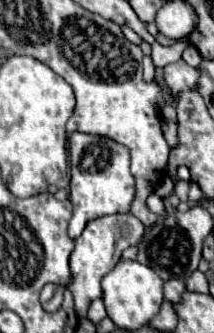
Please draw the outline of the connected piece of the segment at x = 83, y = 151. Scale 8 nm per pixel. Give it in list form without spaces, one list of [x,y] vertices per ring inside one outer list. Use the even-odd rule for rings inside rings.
[[[72,133],[68,137],[70,151],[70,201],[78,215],[86,215],[86,219],[98,219],[114,213],[130,213],[130,205],[136,195],[134,177],[130,173],[130,151],[128,147],[100,135],[88,133]]]

